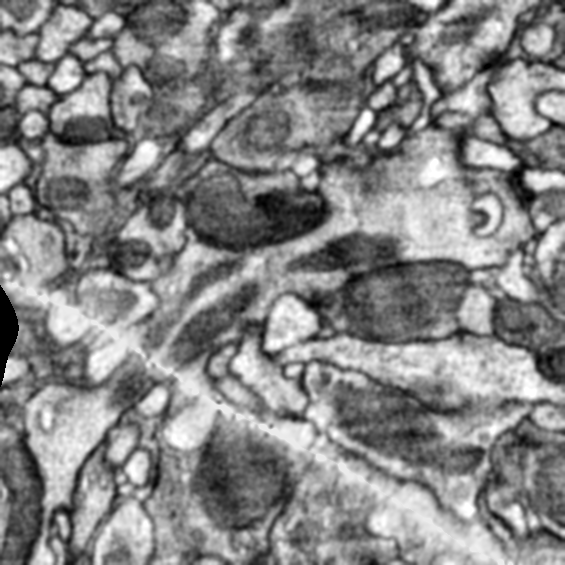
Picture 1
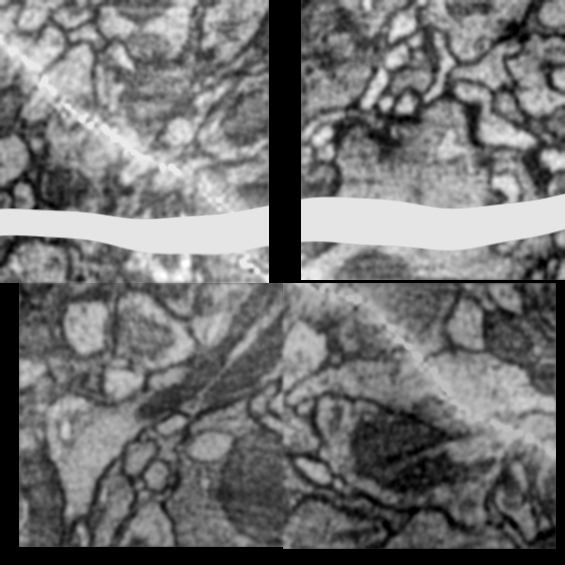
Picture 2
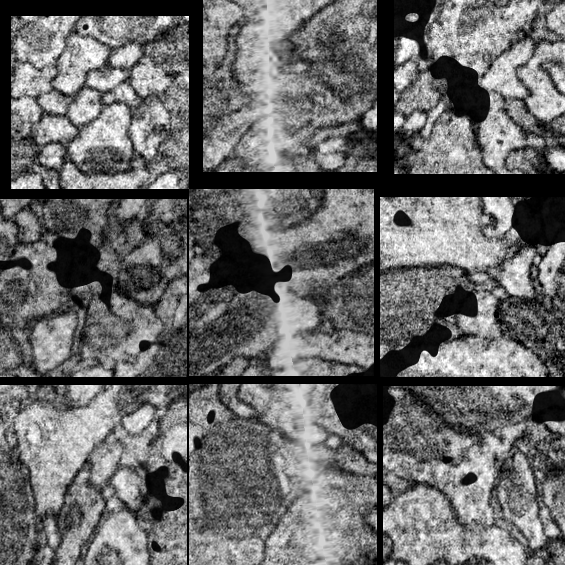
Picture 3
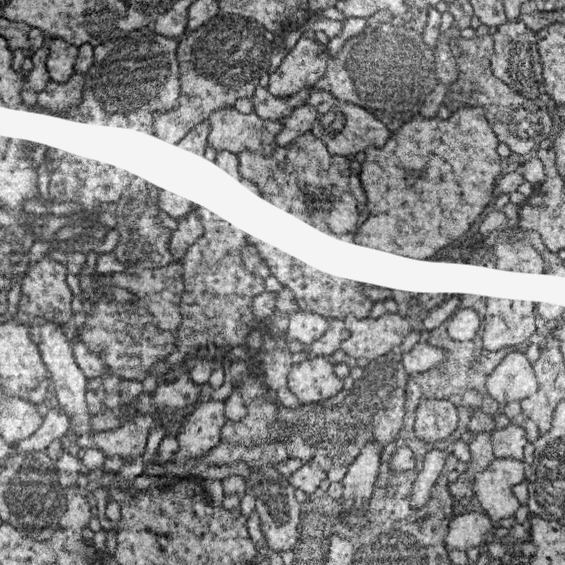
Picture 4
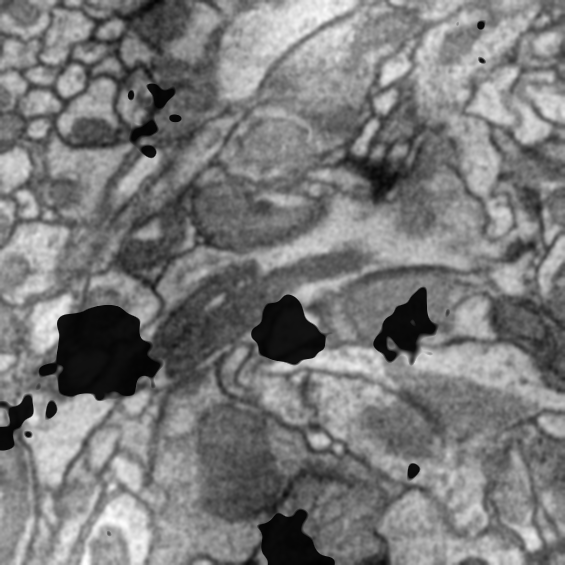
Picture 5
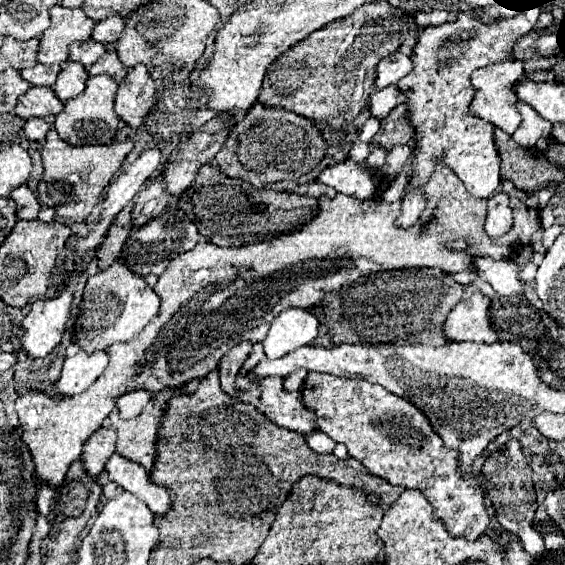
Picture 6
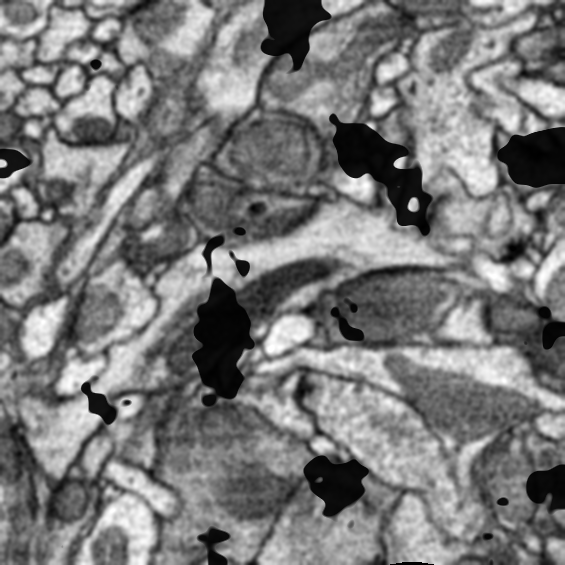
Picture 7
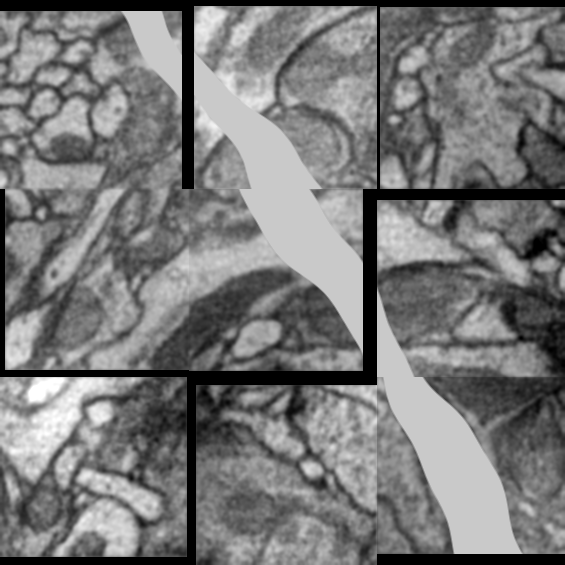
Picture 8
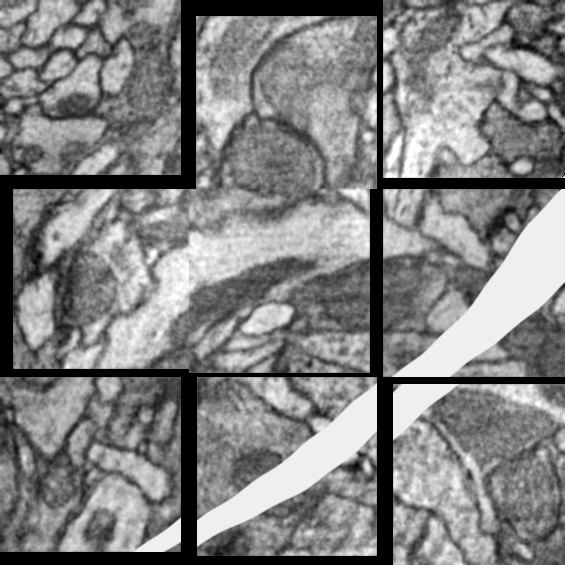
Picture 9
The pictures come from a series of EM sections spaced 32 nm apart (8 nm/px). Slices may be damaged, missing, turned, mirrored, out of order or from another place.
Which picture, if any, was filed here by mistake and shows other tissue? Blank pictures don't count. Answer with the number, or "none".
4

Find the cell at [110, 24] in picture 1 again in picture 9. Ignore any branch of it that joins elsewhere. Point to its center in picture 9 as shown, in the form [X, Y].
[89, 14]

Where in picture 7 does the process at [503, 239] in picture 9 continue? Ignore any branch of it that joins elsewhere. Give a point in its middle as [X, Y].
[522, 268]

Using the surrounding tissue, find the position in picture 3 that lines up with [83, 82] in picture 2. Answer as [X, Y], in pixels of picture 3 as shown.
[121, 138]

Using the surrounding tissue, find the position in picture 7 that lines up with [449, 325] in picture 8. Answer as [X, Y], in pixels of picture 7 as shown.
[428, 327]

